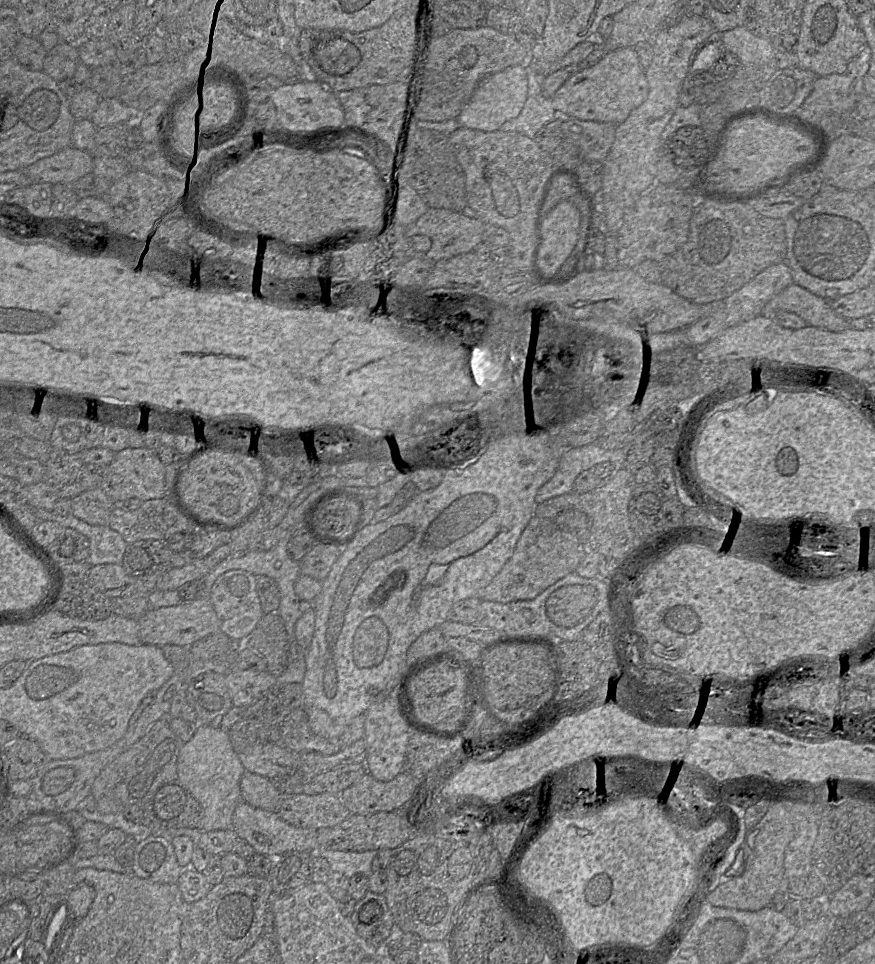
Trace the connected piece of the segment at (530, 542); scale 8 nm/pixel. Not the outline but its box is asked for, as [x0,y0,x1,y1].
[474,515,586,603]

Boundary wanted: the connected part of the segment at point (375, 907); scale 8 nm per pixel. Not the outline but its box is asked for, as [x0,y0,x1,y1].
[349,890,394,948]

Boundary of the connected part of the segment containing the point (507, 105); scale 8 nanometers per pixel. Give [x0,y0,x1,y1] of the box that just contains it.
[456,64,528,132]

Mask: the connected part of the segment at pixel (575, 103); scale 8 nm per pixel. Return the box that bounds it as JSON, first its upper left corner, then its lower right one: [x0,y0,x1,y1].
[551,47,648,125]

